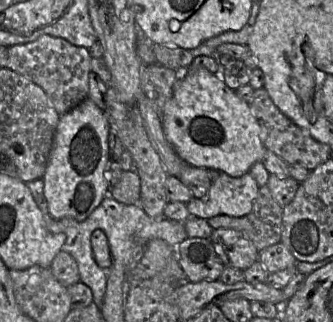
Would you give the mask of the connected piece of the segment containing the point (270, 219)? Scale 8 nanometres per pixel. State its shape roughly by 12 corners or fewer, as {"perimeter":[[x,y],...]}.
{"perimeter":[[268,185],[251,212],[216,215],[213,229],[230,228],[258,251],[281,242],[283,208]]}

